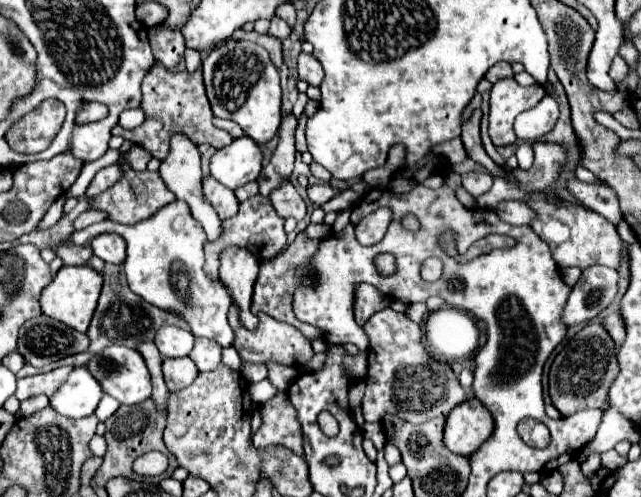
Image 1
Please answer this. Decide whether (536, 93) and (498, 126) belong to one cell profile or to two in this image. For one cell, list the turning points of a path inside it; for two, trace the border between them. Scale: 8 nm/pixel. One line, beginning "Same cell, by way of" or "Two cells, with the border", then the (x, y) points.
Same cell, by way of (508, 101), (493, 121)

